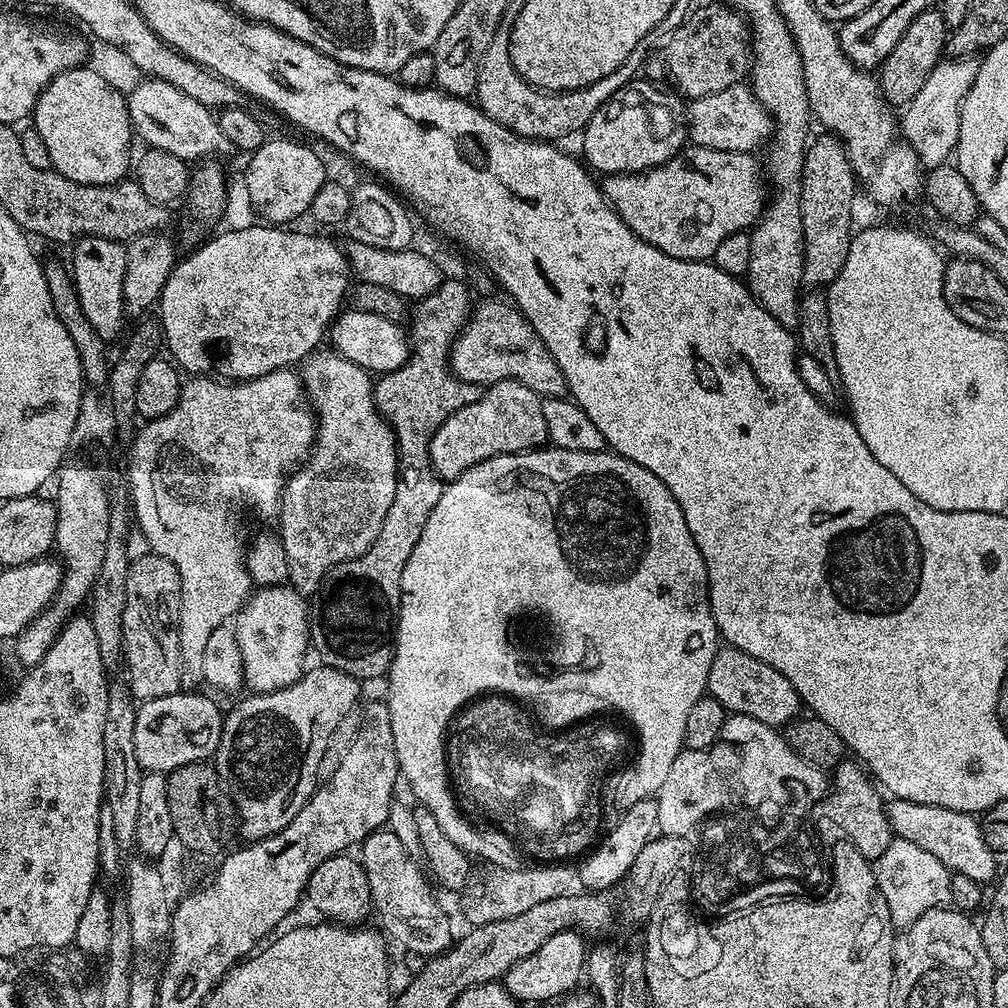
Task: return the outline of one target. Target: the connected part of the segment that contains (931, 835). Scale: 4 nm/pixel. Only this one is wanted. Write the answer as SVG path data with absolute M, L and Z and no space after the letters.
M895 798L887 801L886 811L890 826L897 837L914 842L920 849L934 854L951 873L961 872L966 874L966 878L974 878L981 882L987 882L992 875L992 879L997 875L997 853L993 852L990 846L986 846L980 820L975 815Z

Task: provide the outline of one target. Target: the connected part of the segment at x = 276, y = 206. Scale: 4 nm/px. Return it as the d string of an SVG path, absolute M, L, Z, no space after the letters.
M265 139L263 146L258 151L247 157L248 169L244 172L244 188L248 191L248 200L265 216L263 219L272 226L288 226L291 220L296 220L300 215L307 213L314 202L314 194L322 190L324 181L329 179L330 172L324 169L324 160L312 148L299 144L296 140Z

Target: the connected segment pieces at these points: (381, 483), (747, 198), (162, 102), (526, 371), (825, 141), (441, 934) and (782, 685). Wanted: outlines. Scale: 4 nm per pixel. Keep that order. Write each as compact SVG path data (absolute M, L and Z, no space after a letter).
M335 350L324 351L313 352L302 364L304 391L314 405L318 421L314 451L285 479L278 513L278 535L286 550L288 580L305 594L315 593L324 575L334 566L370 550L374 538L378 538L378 530L382 530L382 522L386 522L386 510L394 502L398 479L396 436L376 408L373 377L368 369L342 358Z
M688 146L674 158L647 172L618 172L603 177L602 191L612 209L650 246L670 254L670 258L711 261L730 234L748 232L759 221L766 207L766 180L751 152L727 152Z
M151 78L141 79L141 84L131 93L127 93L128 116L132 119L132 126L137 137L140 136L145 141L147 147L166 150L166 154L174 154L174 158L182 158L185 162L196 162L203 158L212 158L215 152L233 151L230 142L226 142L226 134L222 134L220 121L214 115L213 109L202 106L202 102L197 102L195 98L189 98L187 94L182 94L175 86L170 86L170 82L162 82Z
M492 298L481 299L484 301L475 305L468 323L452 343L450 367L453 374L481 386L506 379L517 380L522 386L530 386L541 398L568 396L566 378L542 338L538 338L534 326L530 326L528 319L511 303L488 299Z
M836 134L820 136L807 145L800 175L800 213L804 235L804 284L827 286L838 278L848 257L852 228L852 203L856 200L858 177L848 151Z
M389 830L372 832L364 840L358 856L366 870L373 909L376 911L377 918L379 916L382 920L385 928L383 931L402 944L404 950L408 952L431 958L447 951L454 942L452 924L432 894L433 885L429 877L407 852L406 847L402 846L395 834Z
M731 646L721 647L714 662L710 662L706 692L722 702L725 713L758 718L758 722L773 726L787 726L802 712L800 695L785 676L778 674L774 666Z

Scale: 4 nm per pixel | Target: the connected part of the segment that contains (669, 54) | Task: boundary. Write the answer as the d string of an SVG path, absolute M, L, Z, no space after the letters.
M720 4L697 7L685 24L671 29L668 38L657 43L644 61L643 75L652 82L664 79L677 97L685 96L688 102L741 83L750 72L750 29L740 13Z

